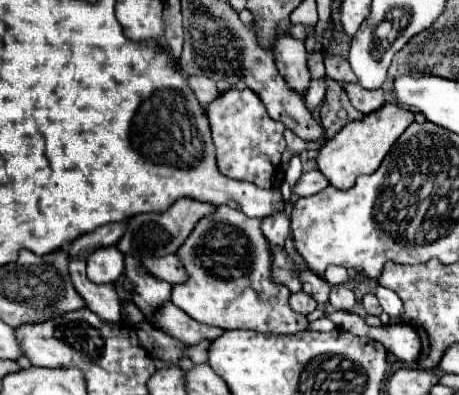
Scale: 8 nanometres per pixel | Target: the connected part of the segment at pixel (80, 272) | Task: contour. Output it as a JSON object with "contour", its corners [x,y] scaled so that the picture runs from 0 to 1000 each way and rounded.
{"contour":[[[176,656],[150,661],[150,691],[163,737],[181,752],[194,787],[220,797],[224,813],[264,818],[264,767],[246,722],[198,716],[185,696],[185,661]]]}

